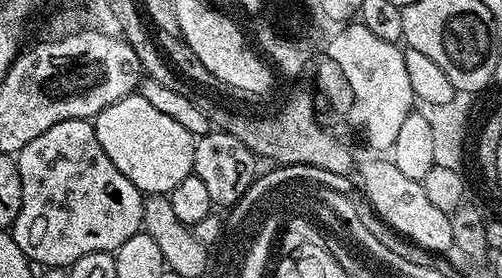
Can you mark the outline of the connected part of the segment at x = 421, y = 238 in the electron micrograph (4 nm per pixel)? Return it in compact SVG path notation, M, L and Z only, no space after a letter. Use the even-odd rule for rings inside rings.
M392 159L373 160L361 168L361 184L366 199L382 220L393 231L412 240L419 247L435 253L448 253L453 248L450 213L439 210L439 206L427 198L427 190L420 180L407 178L400 172Z

